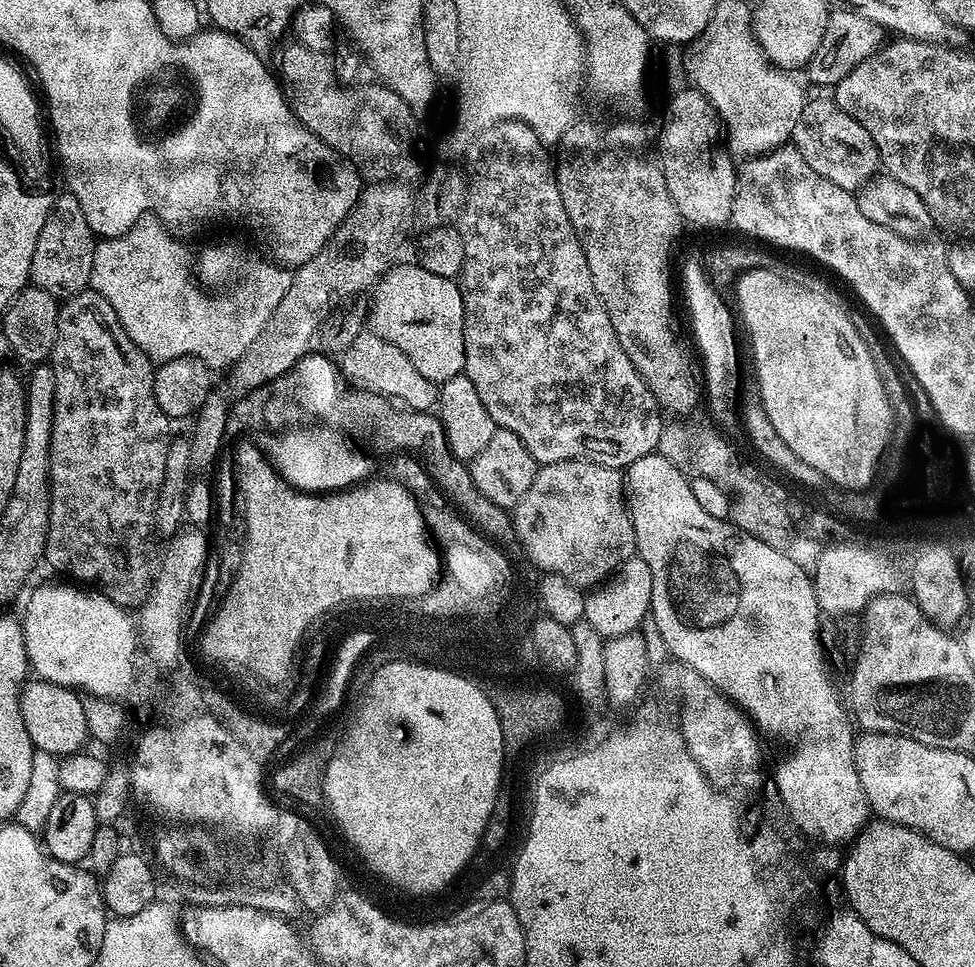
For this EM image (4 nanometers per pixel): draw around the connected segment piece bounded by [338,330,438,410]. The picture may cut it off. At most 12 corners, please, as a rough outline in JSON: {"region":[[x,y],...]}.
{"region":[[366,330],[339,353],[361,389],[409,409],[437,407],[438,385]]}

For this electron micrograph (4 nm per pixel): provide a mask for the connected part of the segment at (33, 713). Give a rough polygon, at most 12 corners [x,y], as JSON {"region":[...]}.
{"region":[[29,679],[20,714],[35,751],[63,758],[89,739],[73,689]]}

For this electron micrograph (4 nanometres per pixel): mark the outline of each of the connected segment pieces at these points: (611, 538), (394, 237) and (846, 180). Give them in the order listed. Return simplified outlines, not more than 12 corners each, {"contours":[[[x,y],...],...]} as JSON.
{"contours":[[[541,464],[511,513],[541,573],[596,586],[637,555],[621,469]],[[369,183],[231,365],[241,393],[291,368],[333,307],[393,267],[414,208]],[[809,99],[790,144],[813,176],[855,193],[877,175],[872,139]]]}

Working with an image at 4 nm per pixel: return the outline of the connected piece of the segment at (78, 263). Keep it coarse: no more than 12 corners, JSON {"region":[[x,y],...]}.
{"region":[[71,192],[38,230],[28,274],[67,298],[89,287],[94,234]]}

